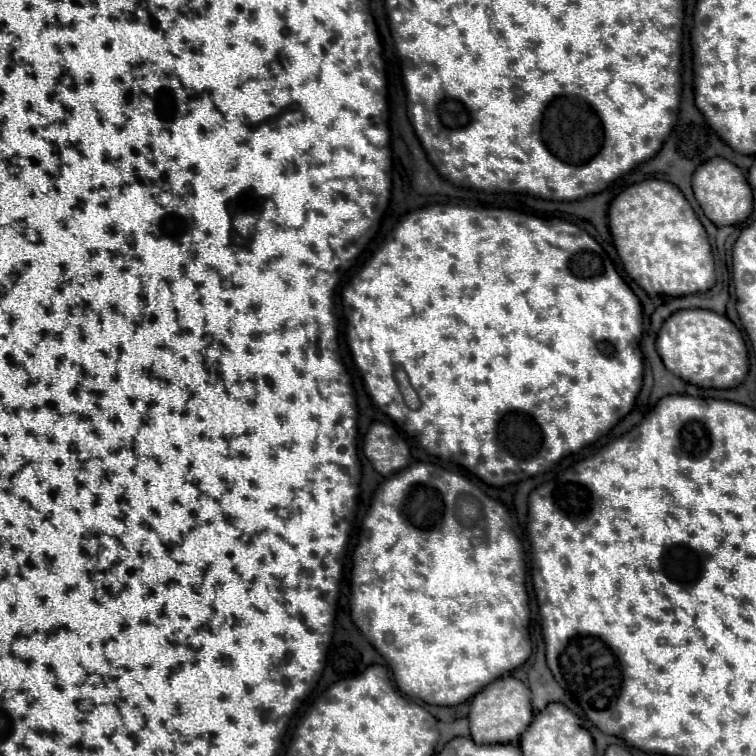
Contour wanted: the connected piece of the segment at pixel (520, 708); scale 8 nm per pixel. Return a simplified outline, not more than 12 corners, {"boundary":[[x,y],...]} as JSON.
{"boundary":[[504,676],[470,704],[476,744],[518,744],[530,688]]}

